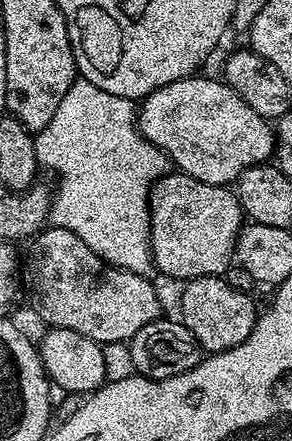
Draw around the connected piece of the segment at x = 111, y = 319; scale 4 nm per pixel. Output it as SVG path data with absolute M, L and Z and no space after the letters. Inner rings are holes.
M53 225L34 236L29 246L29 255L27 259L25 257L25 269L29 271L29 299L36 315L47 323L46 326L71 329L95 343L106 345L128 342L137 330L160 318L161 303L152 280L104 262L75 233Z

